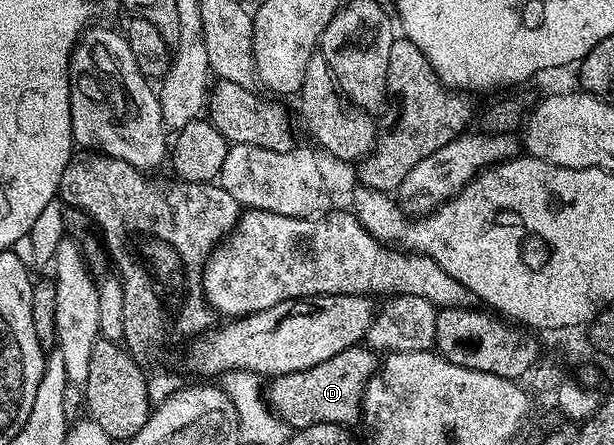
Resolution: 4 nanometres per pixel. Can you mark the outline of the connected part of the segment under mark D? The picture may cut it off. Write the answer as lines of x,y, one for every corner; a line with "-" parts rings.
358,345
335,353
331,361
303,369
299,373
287,373
276,376
269,389
267,399
277,418
292,429
310,426
312,423
339,423
353,425
362,418
361,402
365,396
365,387
369,378
379,370
379,359
368,346

